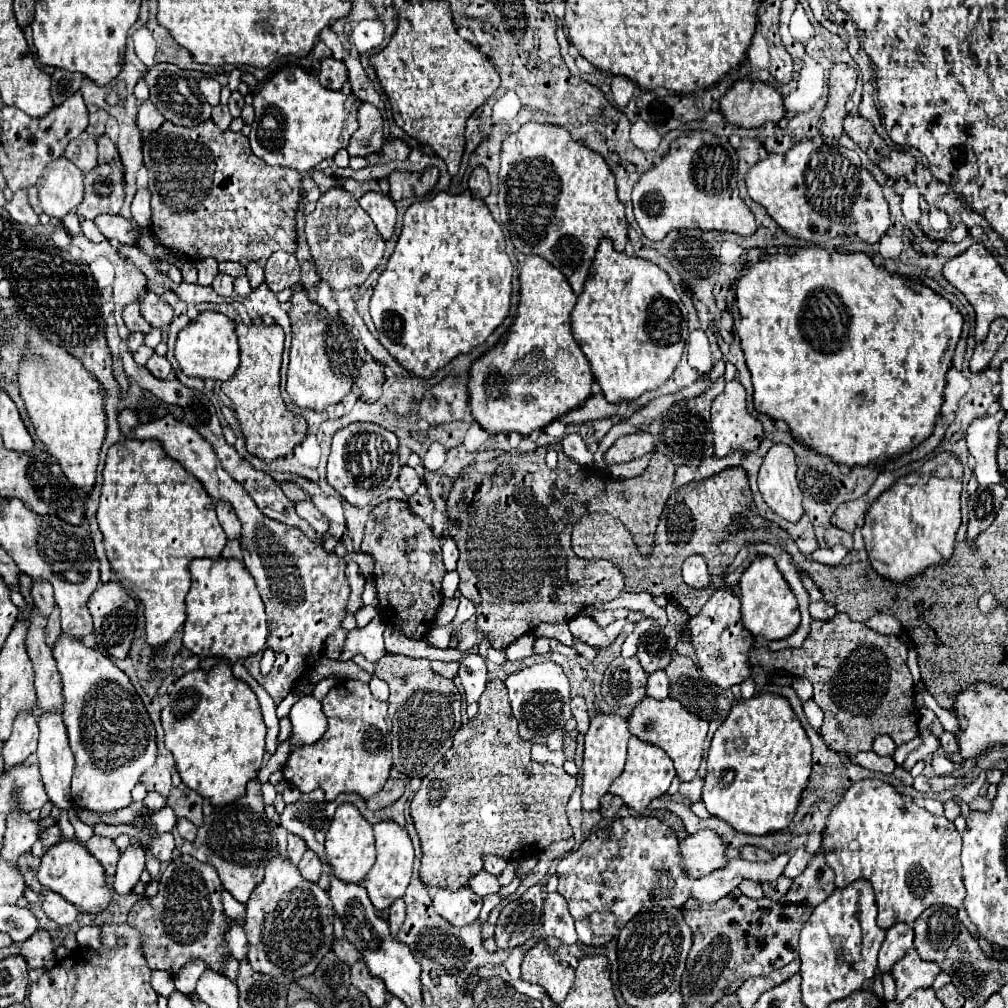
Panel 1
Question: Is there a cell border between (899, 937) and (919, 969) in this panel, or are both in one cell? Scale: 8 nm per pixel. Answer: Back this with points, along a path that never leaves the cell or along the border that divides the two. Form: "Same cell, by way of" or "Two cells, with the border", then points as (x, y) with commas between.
Two cells, with the border (891, 973), (893, 966), (899, 960), (901, 960), (903, 956), (906, 956), (907, 952), (914, 947)

